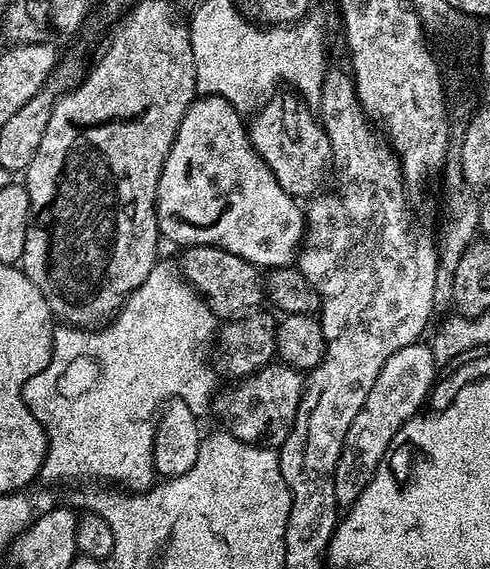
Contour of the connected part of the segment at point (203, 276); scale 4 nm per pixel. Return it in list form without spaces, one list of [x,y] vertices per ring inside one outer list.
[[[190,246],[178,259],[182,277],[207,302],[220,320],[232,320],[255,311],[266,298],[265,279],[261,271],[244,258],[226,252],[221,246]]]

